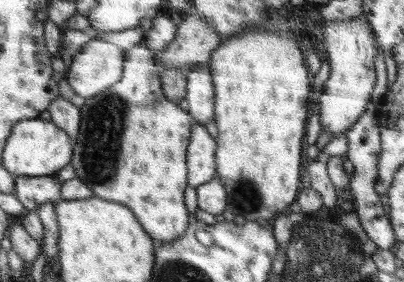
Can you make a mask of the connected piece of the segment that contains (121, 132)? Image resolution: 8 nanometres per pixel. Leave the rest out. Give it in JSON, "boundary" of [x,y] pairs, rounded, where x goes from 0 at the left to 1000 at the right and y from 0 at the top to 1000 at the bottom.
{"boundary":[[[344,149],[344,156],[332,160],[327,174],[307,181],[307,216],[304,216],[304,259],[300,280],[275,309],[262,319],[250,323],[250,330],[230,337],[213,351],[200,390],[200,440],[193,479],[183,493],[183,550],[181,571],[173,574],[176,592],[186,599],[186,621],[191,635],[200,638],[230,677],[230,695],[260,706],[265,713],[300,720],[314,727],[324,738],[324,748],[334,762],[344,762],[344,791],[361,812],[364,823],[374,823],[374,840],[386,848],[394,862],[423,862],[455,833],[463,819],[468,798],[468,748],[458,734],[458,713],[453,713],[453,677],[463,663],[463,638],[468,624],[463,621],[463,589],[468,574],[460,564],[460,550],[468,539],[463,514],[468,507],[468,479],[475,479],[473,443],[475,429],[468,429],[468,408],[458,401],[458,390],[448,394],[438,372],[428,372],[428,362],[411,348],[408,326],[399,323],[399,291],[394,287],[394,266],[384,259],[384,223],[379,216],[379,188],[364,167],[361,149]]]}

